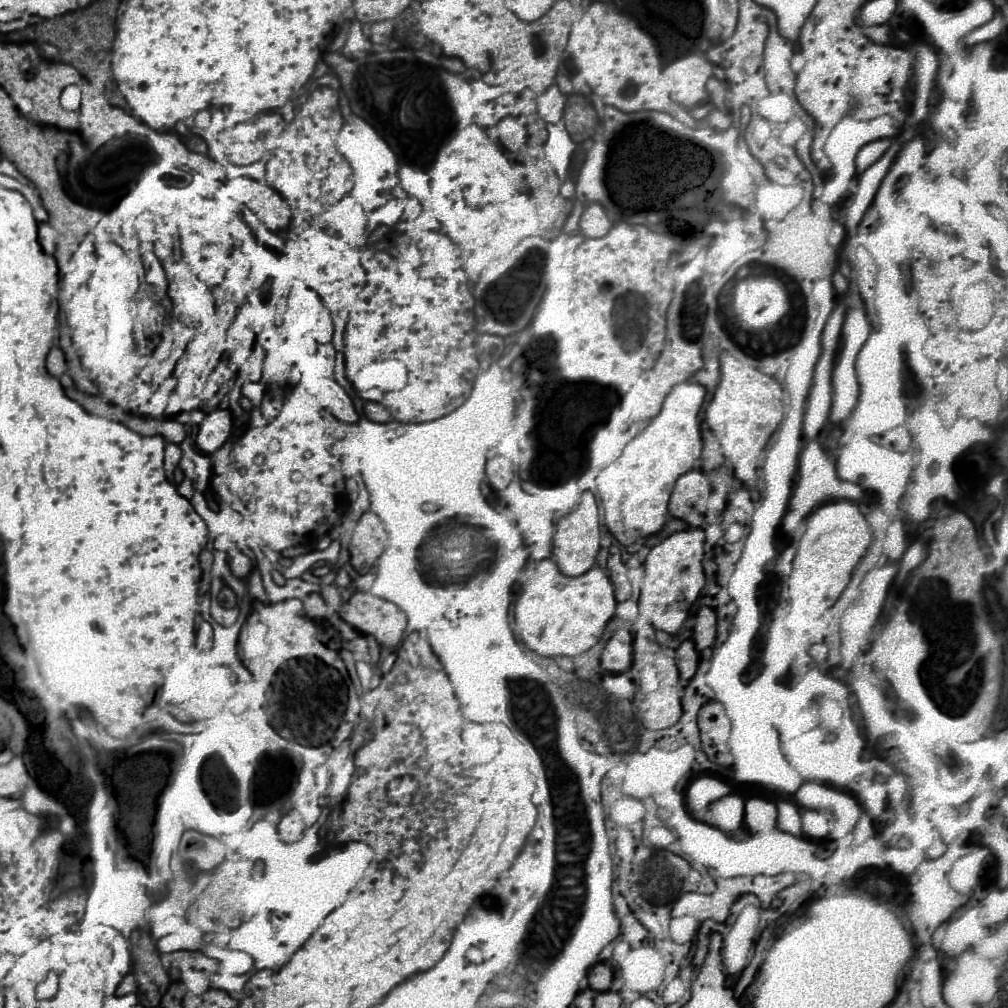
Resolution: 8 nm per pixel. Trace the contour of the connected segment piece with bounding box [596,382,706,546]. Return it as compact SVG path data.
M684 382L672 388L656 418L644 432L626 444L622 456L604 468L596 478L596 490L604 512L606 528L622 544L630 546L640 536L656 534L668 516L668 500L678 476L690 472L702 454L698 412L706 390L700 384Z

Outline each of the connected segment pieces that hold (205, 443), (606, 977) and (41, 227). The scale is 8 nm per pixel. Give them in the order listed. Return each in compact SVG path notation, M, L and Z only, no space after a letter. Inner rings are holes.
M214 410L200 424L196 446L204 454L212 454L228 440L230 430L232 430L232 414L228 410Z
M594 964L588 972L588 982L592 990L604 992L610 988L610 982L614 978L614 970L608 964Z
M48 222L38 224L38 242L46 254L54 254L56 240L54 240L54 228Z

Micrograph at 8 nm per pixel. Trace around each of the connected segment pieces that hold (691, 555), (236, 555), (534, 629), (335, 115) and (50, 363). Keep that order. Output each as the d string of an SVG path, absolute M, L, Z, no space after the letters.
M702 528L676 532L648 552L644 562L644 584L648 586L650 594L650 602L646 604L646 618L656 630L676 634L682 622L688 618L688 610L696 602L706 582L702 570L702 556L704 556Z
M230 548L228 556L230 556L230 568L232 568L232 572L238 578L246 578L248 572L250 572L250 558L244 556L244 554L240 554L236 548Z
M552 558L538 562L530 586L514 606L514 624L520 640L540 656L578 656L590 650L614 616L614 586L604 570L592 568L582 576L564 576Z
M322 88L296 112L292 126L282 134L282 144L274 152L276 156L266 162L266 184L286 200L292 214L322 214L352 190L352 168L334 146L340 128L338 98L332 90Z
M52 348L48 358L46 358L46 368L54 378L60 378L66 372L66 360L60 348Z

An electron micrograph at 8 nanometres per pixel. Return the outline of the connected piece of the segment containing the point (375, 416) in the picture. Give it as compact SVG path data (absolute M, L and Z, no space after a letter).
M366 402L364 406L364 414L372 420L372 422L390 422L390 414L386 412L386 408L382 404L376 404L376 402Z

